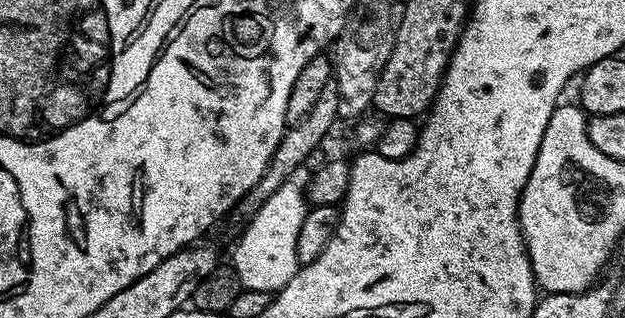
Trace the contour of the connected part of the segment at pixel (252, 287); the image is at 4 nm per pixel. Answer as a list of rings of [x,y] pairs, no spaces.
[[[287,181],[249,216],[250,224],[243,229],[234,247],[232,262],[233,271],[245,290],[277,293],[292,281],[300,266],[296,257],[296,237],[300,237],[300,225],[304,225],[307,210],[305,190],[297,187],[294,181]]]

